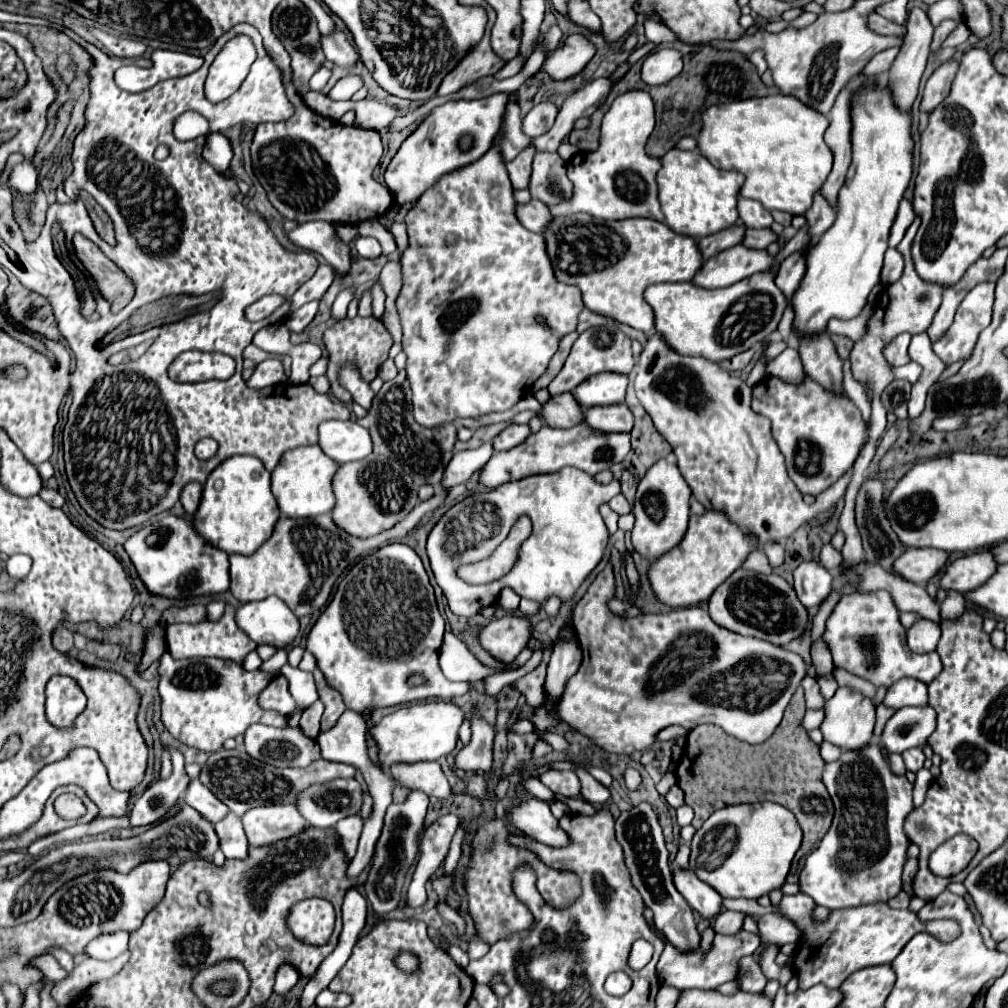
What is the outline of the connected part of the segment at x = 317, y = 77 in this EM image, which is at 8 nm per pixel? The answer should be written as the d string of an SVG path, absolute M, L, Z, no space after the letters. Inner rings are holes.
M321 67L321 69L319 69L319 71L317 71L313 77L311 77L309 87L311 87L313 91L323 91L329 79L331 79L331 71L329 71L327 67Z

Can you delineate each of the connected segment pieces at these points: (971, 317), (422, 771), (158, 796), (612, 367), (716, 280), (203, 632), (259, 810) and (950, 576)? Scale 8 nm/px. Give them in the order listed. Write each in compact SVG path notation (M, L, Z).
M979 283L961 301L953 325L933 343L935 355L945 363L969 359L979 333L991 323L995 283Z
M423 761L411 765L397 763L395 767L391 767L391 773L395 775L395 779L401 781L401 785L411 785L411 789L419 787L427 795L435 795L439 799L447 799L453 793L437 761Z
M173 751L171 761L173 761L171 777L165 779L165 781L155 781L133 803L133 809L131 809L131 815L129 815L129 821L131 821L133 827L157 823L175 805L179 805L179 801L183 799L191 779L185 771L185 761L182 753Z
M603 325L603 327L591 327L579 335L579 339L573 343L571 353L561 369L561 373L549 383L549 393L551 395L561 395L561 393L571 393L577 385L587 381L591 375L597 375L601 371L613 371L613 373L631 373L635 365L633 351L631 351L631 339L623 335L617 327L613 325Z
M731 247L731 251L721 251L715 259L707 259L703 269L695 275L695 285L705 289L717 289L733 285L753 273L765 271L775 263L767 251L749 247Z
M231 603L225 607L225 613L219 621L199 621L195 625L191 623L177 623L177 625L167 625L165 635L167 635L167 647L173 659L189 659L189 657L221 657L221 659L229 659L235 661L239 665L243 665L243 659L247 653L255 651L257 643L249 639L249 635L243 633L243 629L237 625L235 621L235 613L237 607L233 607Z
M263 805L247 811L243 817L243 829L253 847L273 845L277 841L303 833L309 823L291 805Z
M989 549L961 557L947 565L941 577L943 589L955 589L959 593L969 593L985 585L997 571L997 561Z

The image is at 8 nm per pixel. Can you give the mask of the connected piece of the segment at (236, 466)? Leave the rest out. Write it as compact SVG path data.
M229 457L203 485L203 497L195 513L193 527L211 545L229 555L251 555L273 535L279 515L279 503L271 491L271 473L263 463L255 457Z

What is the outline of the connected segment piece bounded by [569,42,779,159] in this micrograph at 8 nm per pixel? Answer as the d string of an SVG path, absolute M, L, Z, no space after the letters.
M663 43L658 46L670 47L677 49L683 53L683 71L671 79L665 85L647 85L641 79L641 66L643 61L638 61L637 65L633 65L619 81L613 83L613 89L609 93L605 103L589 117L591 123L587 129L575 129L569 135L569 143L575 145L579 151L587 153L587 151L595 151L599 147L599 129L601 129L601 119L609 109L613 100L621 95L624 91L631 89L643 89L651 95L655 109L657 109L657 125L653 135L649 137L649 145L647 145L647 153L651 157L663 157L667 151L671 151L677 141L685 135L697 135L699 127L701 127L701 113L715 105L715 103L727 103L733 99L749 99L749 97L765 97L765 95L773 95L779 93L779 89L775 85L765 85L761 81L761 77L757 75L755 65L739 51L717 51L709 45L686 45L685 43Z

